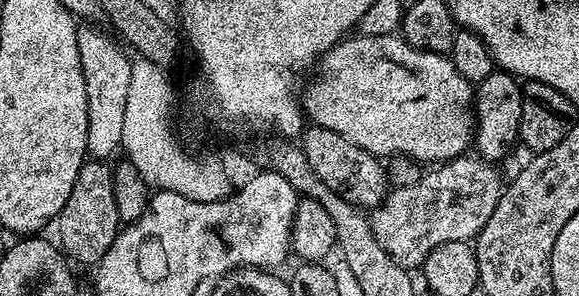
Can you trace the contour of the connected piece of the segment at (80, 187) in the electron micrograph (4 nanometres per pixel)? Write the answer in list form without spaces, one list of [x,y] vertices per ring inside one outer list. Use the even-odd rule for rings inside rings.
[[[87,161],[83,163],[76,177],[76,185],[72,185],[72,193],[68,193],[68,201],[64,201],[64,209],[58,214],[57,227],[59,239],[57,242],[61,250],[75,264],[78,262],[97,265],[104,257],[104,253],[112,249],[112,241],[116,241],[120,230],[120,220],[116,209],[114,173],[109,162]]]

